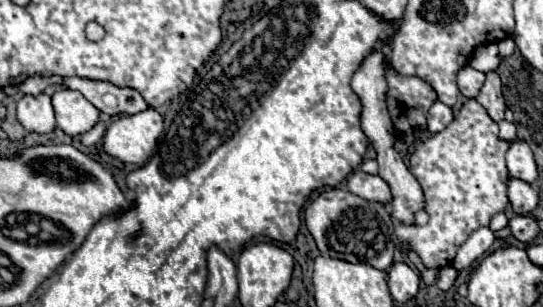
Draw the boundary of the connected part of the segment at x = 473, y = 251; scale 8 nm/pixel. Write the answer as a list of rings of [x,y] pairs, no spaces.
[[[478,228],[470,234],[470,238],[462,244],[462,248],[458,250],[456,258],[454,258],[454,268],[456,270],[464,270],[464,268],[470,268],[476,260],[482,258],[484,252],[490,250],[494,242],[494,232],[490,228]]]

